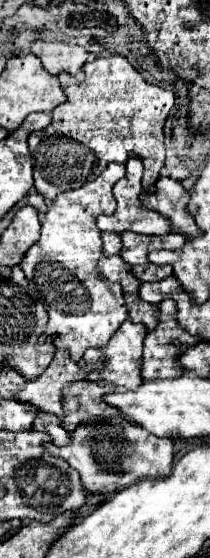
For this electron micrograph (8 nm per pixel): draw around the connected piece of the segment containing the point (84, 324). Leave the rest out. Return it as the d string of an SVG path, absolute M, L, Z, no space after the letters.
M109 163L95 181L57 195L41 223L39 241L21 261L31 291L43 295L37 299L43 299L43 305L47 307L47 333L55 335L53 345L57 349L67 349L73 361L79 361L89 347L103 347L127 319L127 307L119 283L111 283L99 275L97 259L103 255L103 247L101 231L95 227L97 215L111 215L115 211L111 189L123 175L123 163Z

